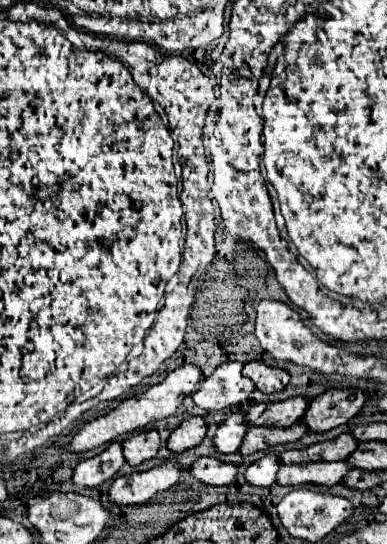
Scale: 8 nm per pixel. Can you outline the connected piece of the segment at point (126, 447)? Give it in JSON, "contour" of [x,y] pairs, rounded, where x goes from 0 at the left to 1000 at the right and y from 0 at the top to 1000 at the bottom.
{"contour":[[[388,790],[388,794],[362,794],[346,798],[341,805],[331,805],[326,813],[315,813],[315,827],[320,827],[320,846],[336,857],[357,857],[377,846],[393,846],[403,838],[413,824],[413,801],[408,790]]]}

